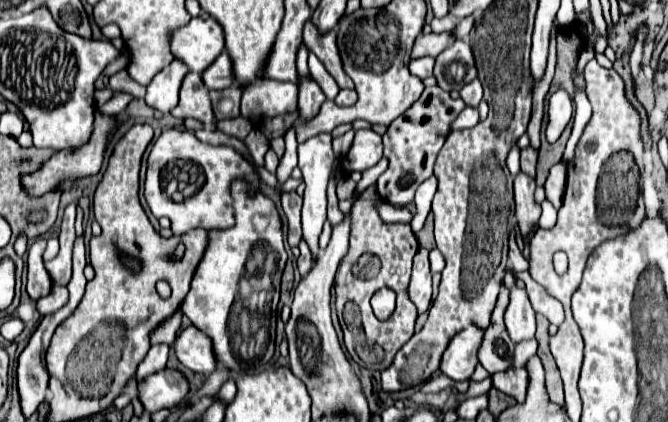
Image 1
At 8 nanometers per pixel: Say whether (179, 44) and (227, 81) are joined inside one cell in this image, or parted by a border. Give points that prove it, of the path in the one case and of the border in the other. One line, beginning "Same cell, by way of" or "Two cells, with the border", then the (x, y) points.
Two cells, with the border (201, 74), (205, 73), (206, 69), (208, 69), (208, 67), (210, 67), (210, 65), (212, 65), (212, 63), (225, 50)

